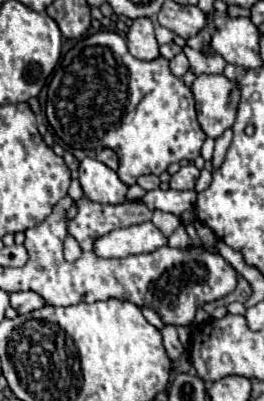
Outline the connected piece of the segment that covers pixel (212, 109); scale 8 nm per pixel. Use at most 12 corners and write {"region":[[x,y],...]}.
{"region":[[199,75],[191,91],[203,133],[217,139],[235,123],[237,83]]}

